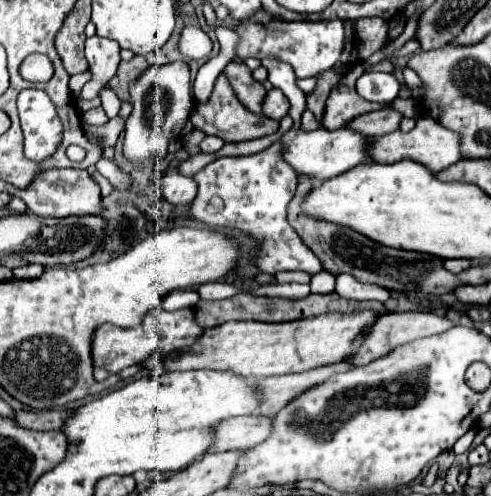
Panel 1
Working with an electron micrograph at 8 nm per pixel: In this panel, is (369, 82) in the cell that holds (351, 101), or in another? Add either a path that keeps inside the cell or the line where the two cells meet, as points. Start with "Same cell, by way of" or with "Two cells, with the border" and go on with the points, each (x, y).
Two cells, with the border (366, 71), (364, 71), (363, 75), (356, 81), (356, 89), (357, 92), (360, 94), (360, 97), (363, 97), (368, 101), (388, 105)

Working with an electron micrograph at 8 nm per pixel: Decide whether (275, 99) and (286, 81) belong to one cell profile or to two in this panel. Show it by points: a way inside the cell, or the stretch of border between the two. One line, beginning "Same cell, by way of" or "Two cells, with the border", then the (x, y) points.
Two cells, with the border (274, 88), (281, 89), (284, 92), (284, 95), (286, 95), (286, 97), (288, 98), (288, 101), (290, 102), (289, 115)

